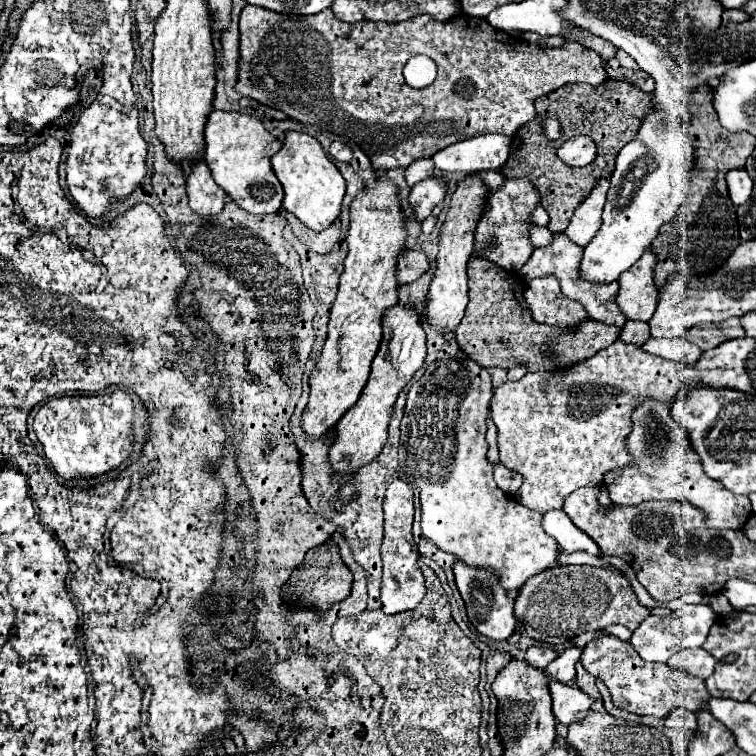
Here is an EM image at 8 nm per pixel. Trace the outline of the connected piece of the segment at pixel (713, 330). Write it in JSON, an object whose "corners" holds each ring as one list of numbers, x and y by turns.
{"corners":[[727,319,723,323,713,323,713,325,699,323,685,333,685,339,695,343,697,347,701,347,701,351,707,351,733,337,743,337,743,335,745,335,745,331,741,329,739,319]]}

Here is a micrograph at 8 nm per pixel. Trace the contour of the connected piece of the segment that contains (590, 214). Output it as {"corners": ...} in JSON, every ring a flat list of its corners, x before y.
{"corners":[[603,179,603,183,599,183,599,187,595,187,595,191,589,195,589,199,583,201,581,209,575,211,575,215,567,227,567,236,579,247,585,247,589,243,589,239,595,237,595,233,601,227,601,211,605,205,607,187,609,187,609,179]]}

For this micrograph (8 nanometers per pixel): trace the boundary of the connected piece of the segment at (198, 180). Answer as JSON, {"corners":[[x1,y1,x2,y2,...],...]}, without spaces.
{"corners":[[201,157,193,163,191,173,187,177,187,195,189,207,203,217,217,215,225,205,227,193,213,181,211,171]]}

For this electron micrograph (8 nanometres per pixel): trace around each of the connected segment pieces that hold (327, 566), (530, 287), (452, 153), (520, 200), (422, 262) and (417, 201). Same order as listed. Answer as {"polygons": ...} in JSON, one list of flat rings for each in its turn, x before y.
{"polygons":[[[331,541,317,547,317,571,293,571,289,577,287,587,283,587,283,595,289,603,297,605,317,605,321,609,333,605,335,601,343,601,351,593,353,573,343,563,339,555,339,547]],[[553,275,527,281,525,301,537,323,571,329,589,319,583,305,561,295,559,281]],[[483,135,445,147,443,151,433,155,433,161,435,167,443,173,469,175,485,169,497,171,507,161,509,149,511,149,511,137]],[[507,179,489,199,487,211,483,219,479,221,477,233,475,233,475,253,481,259,487,259,495,265,499,265,505,271,517,273,521,267,527,263,531,251,535,249,533,243,529,243,529,227,531,223,531,213,535,207,541,205,541,197,537,189,527,183,527,179]],[[405,251,399,257,399,285,419,279,429,269,429,257,423,251]],[[439,175,427,177,413,187,409,195,409,203,413,205,413,211,419,221,427,219,433,213,433,207,437,207,445,199,447,189,449,189,447,179]]]}

